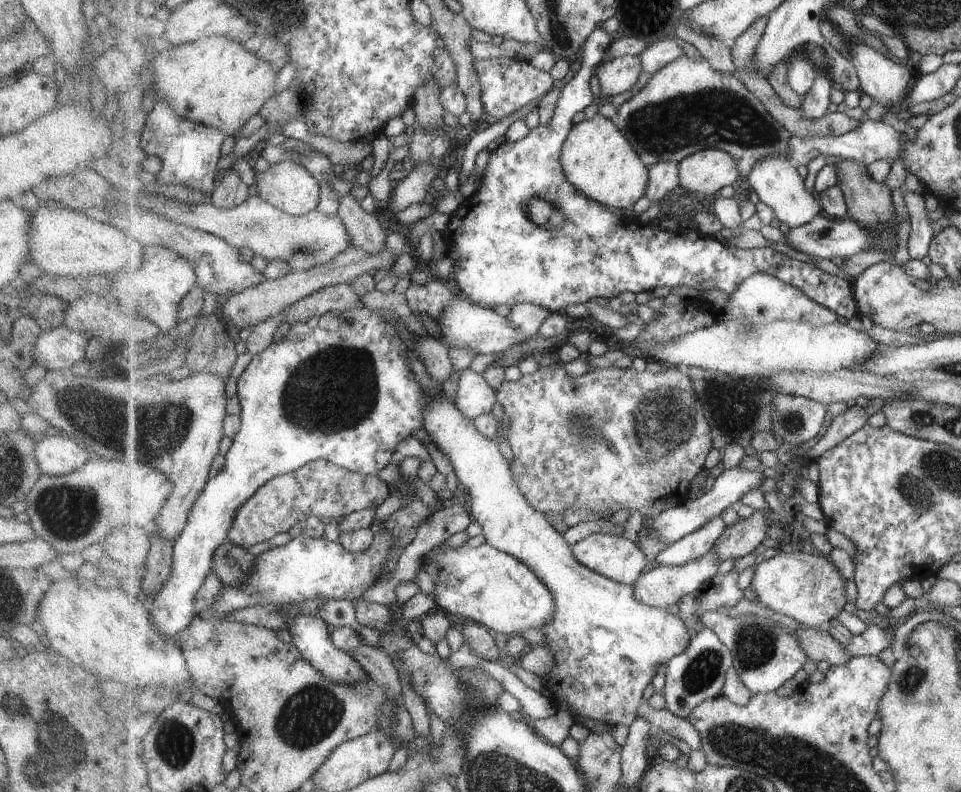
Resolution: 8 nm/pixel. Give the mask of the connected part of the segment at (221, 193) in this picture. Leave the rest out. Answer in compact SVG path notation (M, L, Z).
M227 171L215 192L210 196L211 204L219 210L229 210L243 204L249 198L249 186L241 182L235 172Z

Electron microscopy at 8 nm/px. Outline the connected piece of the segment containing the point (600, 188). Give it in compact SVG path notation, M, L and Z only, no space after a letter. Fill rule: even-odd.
M595 115L577 123L563 144L561 162L567 178L575 188L579 188L589 198L621 211L631 206L633 208L649 188L650 167L643 162L613 118Z

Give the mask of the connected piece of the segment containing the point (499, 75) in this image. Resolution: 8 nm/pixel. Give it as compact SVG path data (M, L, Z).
M510 56L477 59L475 70L477 70L479 80L482 82L481 100L483 101L484 111L497 120L503 120L511 114L515 114L517 110L521 110L531 100L540 100L541 97L555 88L553 76L549 72L541 72L529 60Z

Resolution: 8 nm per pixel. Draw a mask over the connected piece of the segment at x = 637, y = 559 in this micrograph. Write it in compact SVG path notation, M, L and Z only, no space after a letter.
M597 532L597 534L583 538L581 542L572 545L572 550L574 557L587 568L629 586L633 585L651 567L649 558L637 546L636 542L631 542L621 536L603 534L603 532Z

